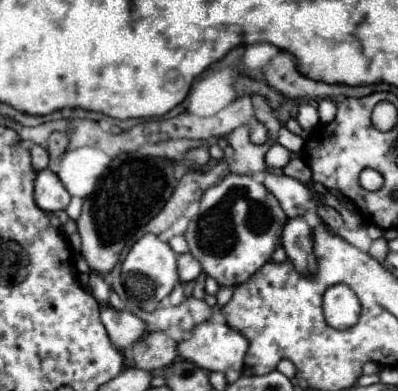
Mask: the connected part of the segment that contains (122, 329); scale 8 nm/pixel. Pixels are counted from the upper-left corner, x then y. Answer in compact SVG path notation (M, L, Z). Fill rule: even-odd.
M109 306L101 308L101 320L107 328L113 346L121 352L135 346L135 342L139 342L147 332L147 324L139 316L131 312L117 312Z

